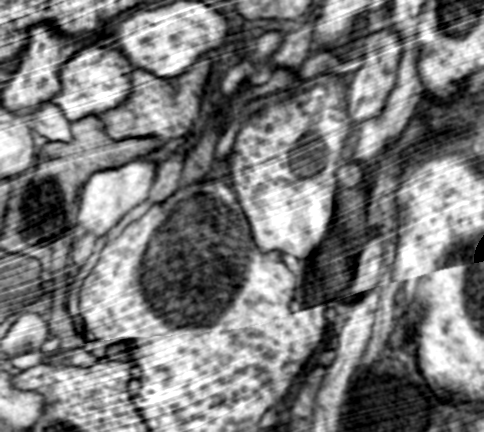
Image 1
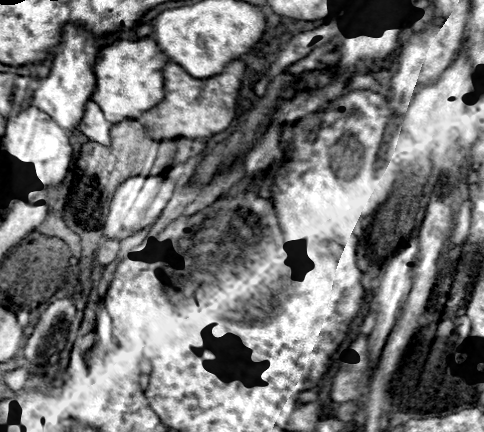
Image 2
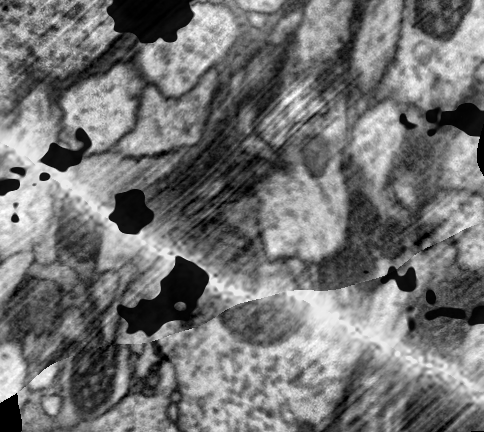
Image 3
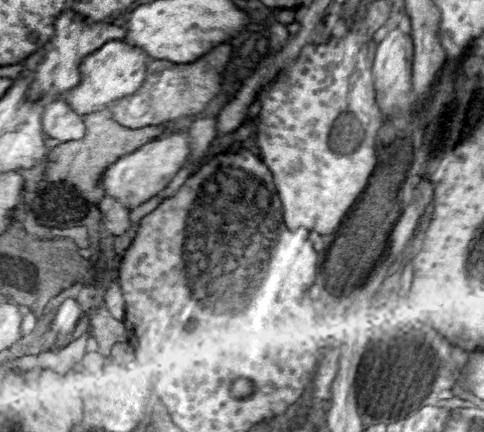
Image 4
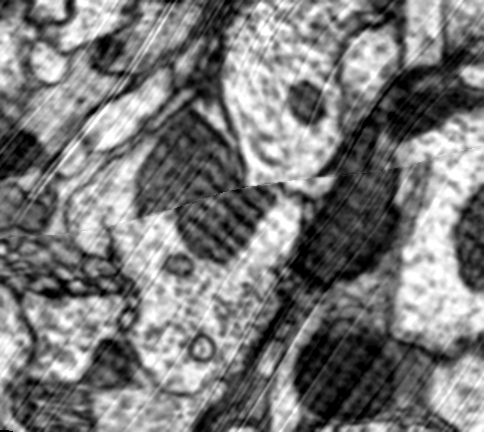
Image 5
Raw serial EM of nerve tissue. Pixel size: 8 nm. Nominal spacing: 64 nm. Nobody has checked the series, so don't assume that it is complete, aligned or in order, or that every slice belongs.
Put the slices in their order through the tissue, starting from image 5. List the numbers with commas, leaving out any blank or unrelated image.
5, 4, 1, 2, 3

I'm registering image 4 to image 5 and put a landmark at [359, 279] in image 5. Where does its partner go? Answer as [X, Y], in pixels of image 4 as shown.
[375, 294]

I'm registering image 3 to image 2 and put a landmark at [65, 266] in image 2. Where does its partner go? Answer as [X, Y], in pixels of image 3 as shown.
[63, 301]

